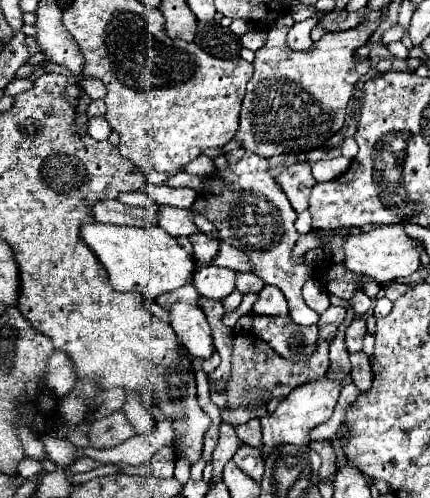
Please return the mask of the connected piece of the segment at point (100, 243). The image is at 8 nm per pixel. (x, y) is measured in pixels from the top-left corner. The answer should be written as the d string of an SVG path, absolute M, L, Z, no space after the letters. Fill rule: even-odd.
M84 224L80 238L96 254L108 272L110 284L120 292L140 292L144 298L156 300L160 294L190 282L194 274L194 260L186 254L176 238L166 234L160 226L128 228L116 224Z

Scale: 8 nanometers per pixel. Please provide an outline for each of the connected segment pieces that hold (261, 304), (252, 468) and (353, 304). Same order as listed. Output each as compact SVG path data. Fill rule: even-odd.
M264 286L264 290L258 294L258 302L252 308L256 314L272 314L272 316L286 316L288 314L288 302L280 288L276 286Z
M238 446L234 458L236 466L246 474L250 476L254 482L260 482L262 480L262 474L264 474L264 462L262 462L262 456L258 450L252 450L250 446Z
M356 290L356 292L352 294L352 298L346 300L346 302L348 302L348 306L350 306L358 316L364 316L364 314L372 308L372 298L368 298L364 290Z

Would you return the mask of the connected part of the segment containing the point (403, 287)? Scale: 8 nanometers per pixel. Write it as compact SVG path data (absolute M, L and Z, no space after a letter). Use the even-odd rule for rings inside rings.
M394 281L391 285L389 285L384 289L384 292L385 292L385 296L388 299L390 299L391 301L395 301L399 297L404 295L409 288L410 288L409 285Z

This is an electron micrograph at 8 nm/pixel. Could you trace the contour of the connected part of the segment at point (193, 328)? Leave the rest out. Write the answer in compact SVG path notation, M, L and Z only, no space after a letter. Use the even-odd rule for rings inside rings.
M176 302L170 308L170 326L176 332L182 346L188 350L188 354L210 358L214 350L210 326L204 312L196 304Z

